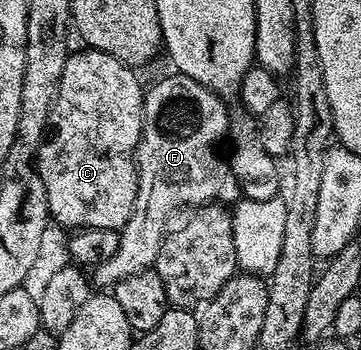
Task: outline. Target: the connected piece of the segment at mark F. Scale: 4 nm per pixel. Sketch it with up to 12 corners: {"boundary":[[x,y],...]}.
{"boundary":[[179,72],[144,92],[138,196],[118,252],[115,288],[155,267],[172,214],[215,198],[232,116]]}

